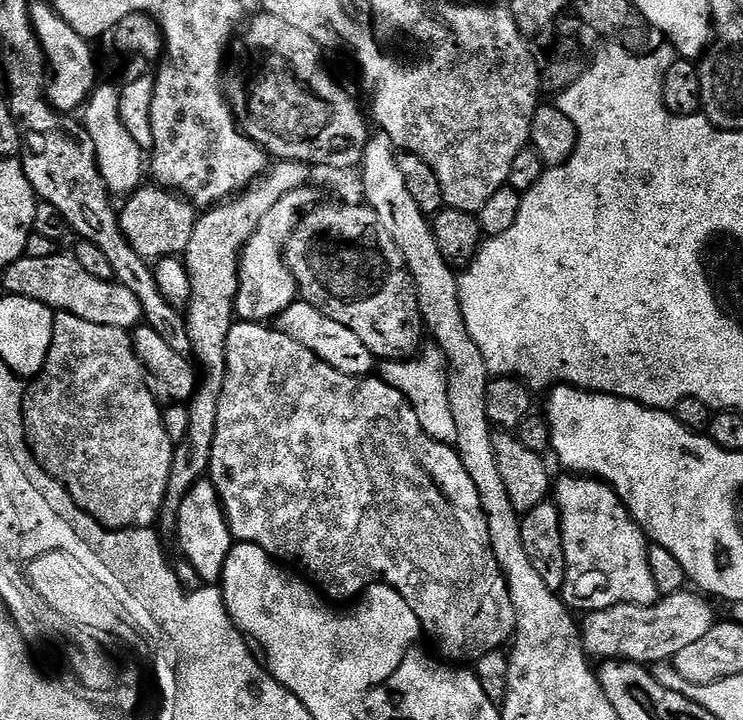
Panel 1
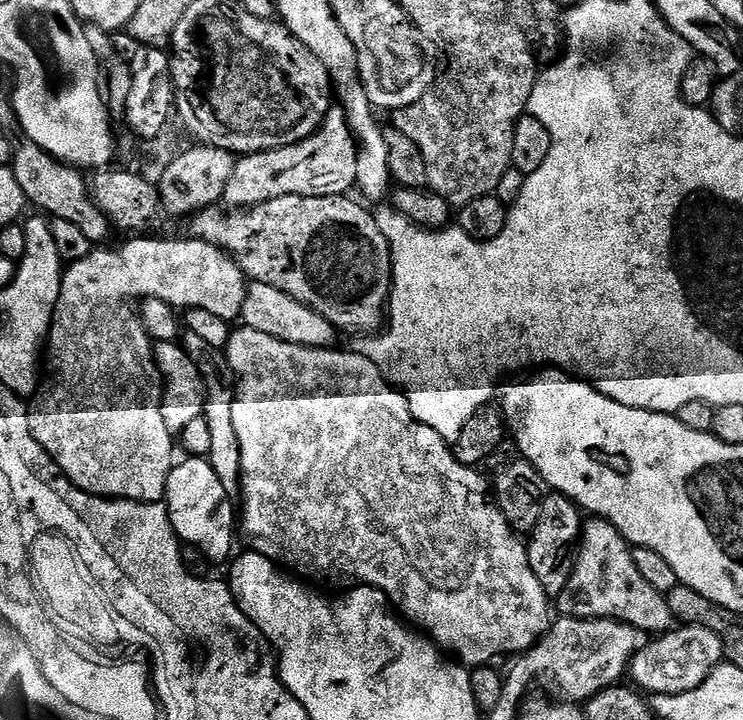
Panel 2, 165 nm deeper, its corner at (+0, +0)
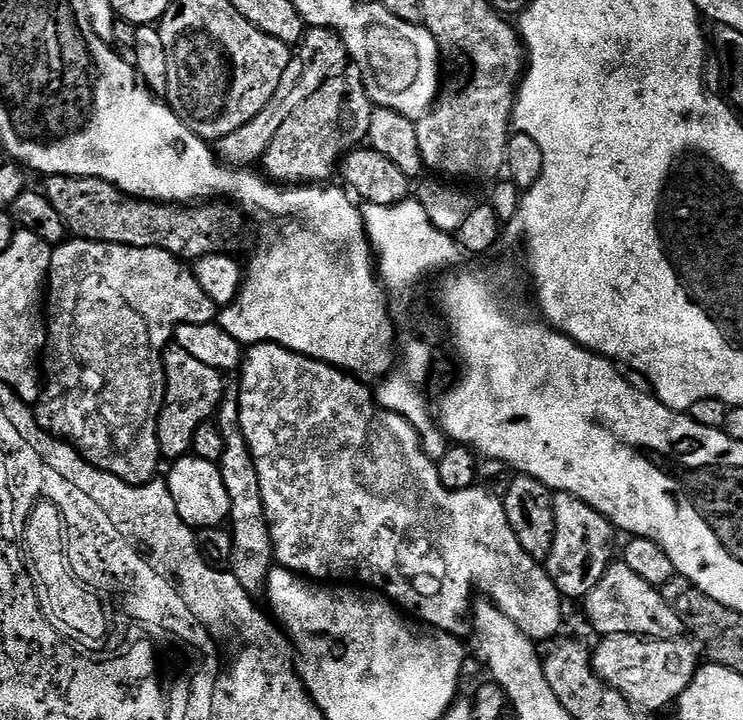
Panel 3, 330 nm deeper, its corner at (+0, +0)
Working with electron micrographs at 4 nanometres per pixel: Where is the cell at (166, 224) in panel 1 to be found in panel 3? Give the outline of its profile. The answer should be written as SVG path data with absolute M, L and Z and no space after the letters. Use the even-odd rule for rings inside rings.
M309 27L305 31L304 39L295 49L294 55L285 63L283 72L279 73L276 89L268 101L257 107L254 118L246 122L234 134L226 134L221 140L215 141L214 148L221 160L233 166L252 166L263 161L270 142L274 142L274 134L278 134L280 127L286 123L286 118L314 94L332 76L343 76L349 71L350 57L342 38L333 28ZM297 51L297 52L296 52ZM296 52L296 57L295 56ZM293 59L293 60L292 60Z

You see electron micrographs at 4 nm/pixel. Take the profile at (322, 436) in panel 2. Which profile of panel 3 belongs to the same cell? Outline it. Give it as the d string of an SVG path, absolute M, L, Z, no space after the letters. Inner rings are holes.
M281 344L251 345L245 351L242 367L238 372L239 376L242 434L250 446L250 454L258 470L258 486L262 486L262 506L266 506L266 522L270 526L270 538L274 542L274 554L279 567L288 568L316 582L355 582L357 585L367 586L387 596L409 617L417 616L418 619L425 620L429 624L427 626L429 629L453 634L460 634L463 628L465 631L466 613L473 599L472 591L475 588L481 588L484 591L481 593L498 605L502 614L506 614L506 618L510 618L510 622L517 624L533 642L541 642L540 640L548 642L561 635L560 623L564 620L565 601L554 586L554 582L550 582L543 563L530 558L530 554L522 550L522 542L518 542L518 534L514 534L510 526L510 518L506 518L503 499L484 486L473 486L466 490L451 492L442 484L442 478L438 478L436 460L426 451L414 426L404 416L383 408L376 401L373 389L371 387L368 389L364 385L367 383L363 379L357 378L353 373L344 372L332 364L283 348Z

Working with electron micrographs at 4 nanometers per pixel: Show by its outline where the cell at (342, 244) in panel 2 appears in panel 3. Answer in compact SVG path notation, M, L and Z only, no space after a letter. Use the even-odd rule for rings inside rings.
M49 176L43 183L44 197L48 199L50 206L54 206L54 210L58 210L62 222L77 240L166 250L166 254L179 256L185 262L195 262L211 252L224 252L227 244L244 228L244 220L240 217L241 209L228 202L200 202L195 206L185 206L161 204L159 200L140 200L97 176Z

